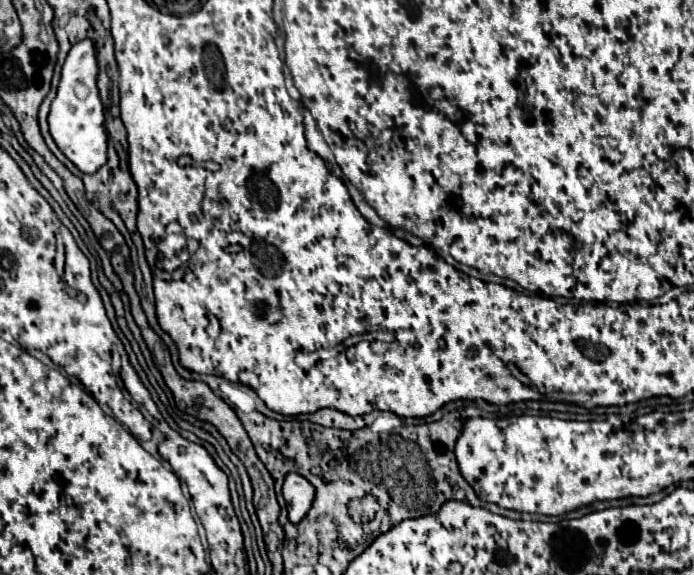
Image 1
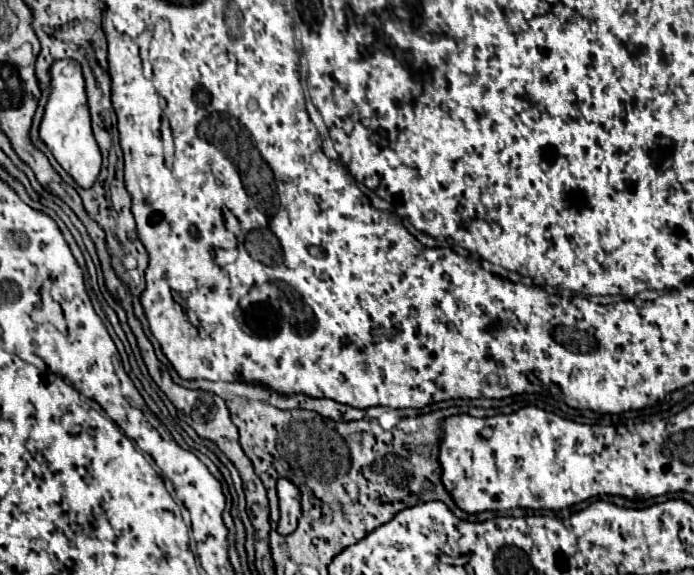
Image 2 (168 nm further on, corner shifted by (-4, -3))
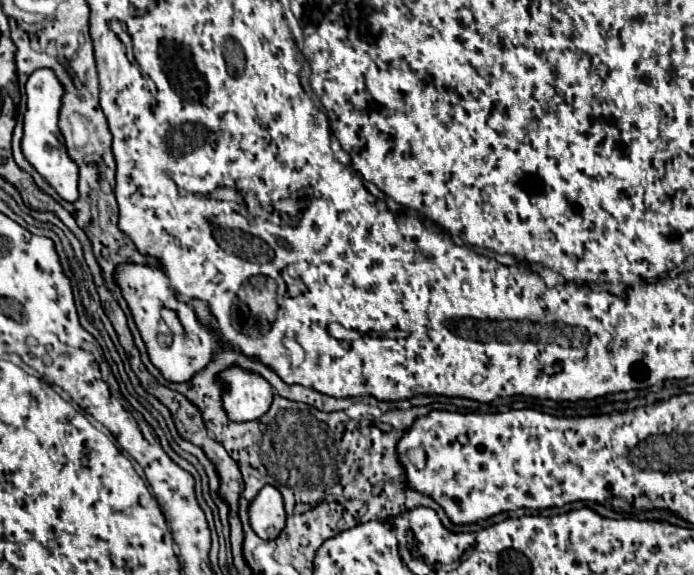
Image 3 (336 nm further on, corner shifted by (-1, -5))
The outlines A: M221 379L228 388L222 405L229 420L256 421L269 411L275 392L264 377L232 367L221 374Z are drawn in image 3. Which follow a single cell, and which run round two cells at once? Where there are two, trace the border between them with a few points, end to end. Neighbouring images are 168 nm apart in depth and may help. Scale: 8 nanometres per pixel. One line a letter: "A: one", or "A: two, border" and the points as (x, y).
A: one

